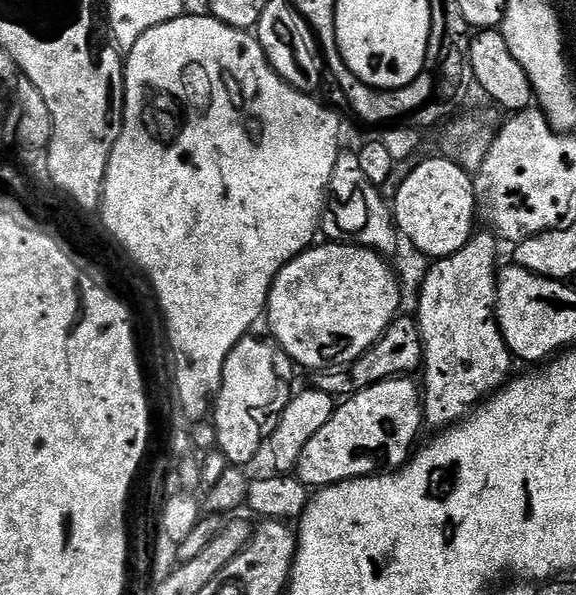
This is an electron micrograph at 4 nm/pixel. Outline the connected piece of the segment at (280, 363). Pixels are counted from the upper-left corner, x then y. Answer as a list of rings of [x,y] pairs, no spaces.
[[[255,337],[242,338],[229,352],[229,356],[225,360],[221,388],[215,398],[213,407],[213,425],[215,427],[217,450],[227,458],[230,465],[240,468],[250,467],[250,462],[262,450],[264,453],[265,443],[277,428],[279,417],[283,415],[283,409],[293,397],[293,389],[291,390],[290,386],[291,369],[293,369],[291,358],[280,348],[278,342],[268,340],[266,337],[264,337],[265,339]]]

